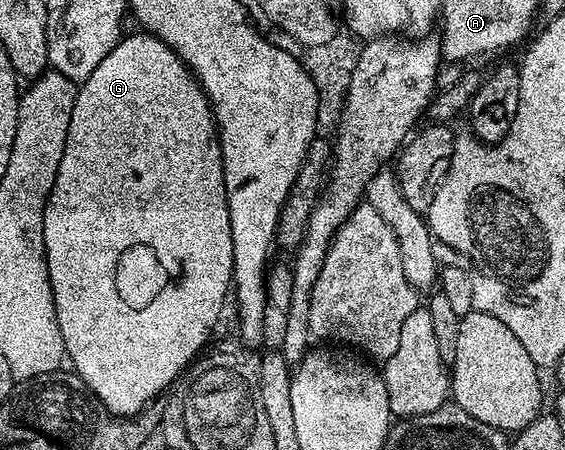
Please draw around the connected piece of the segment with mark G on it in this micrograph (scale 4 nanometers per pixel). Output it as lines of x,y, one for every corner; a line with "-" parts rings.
135,30
132,36
124,35
113,46
113,50
109,50
109,54
101,58
97,70
82,77
76,102
73,103
72,118
69,119
61,166
57,166
53,190
45,206
43,245
57,322
63,339
63,351
69,364
71,360
70,367
114,416
136,416
152,400
162,397
163,391
186,370
187,363
206,346
207,339
223,312
223,303
226,300
228,303
229,293
233,288
233,234
229,226
223,159
215,115
211,112
211,104
203,87
187,69
187,63
157,37
142,30

